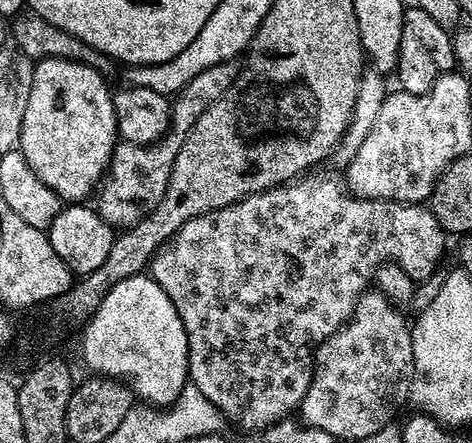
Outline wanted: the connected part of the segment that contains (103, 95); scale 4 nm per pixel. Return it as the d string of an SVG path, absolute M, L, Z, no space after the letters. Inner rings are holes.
M43 58L34 67L34 75L32 76L32 92L28 92L28 108L24 108L24 124L22 125L22 141L20 149L22 154L28 160L28 164L32 168L32 172L36 172L36 176L40 176L40 180L44 180L44 184L48 184L48 188L52 188L52 192L56 192L67 203L78 204L86 197L95 193L96 187L101 183L113 157L116 145L116 135L118 134L118 123L114 112L114 99L112 90L106 87L106 82L99 71L93 70L90 66L85 66L83 62L69 62L63 58Z

